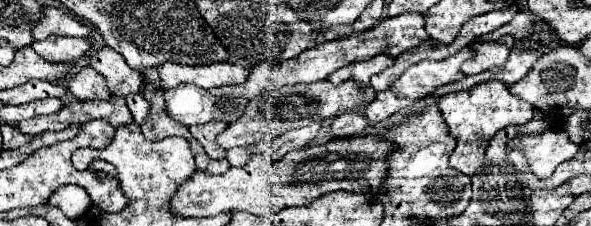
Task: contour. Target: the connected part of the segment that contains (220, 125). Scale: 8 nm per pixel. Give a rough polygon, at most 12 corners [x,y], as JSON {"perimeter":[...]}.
{"perimeter":[[223,121],[191,125],[191,135],[211,159],[223,159],[225,149],[215,137],[227,127]]}

